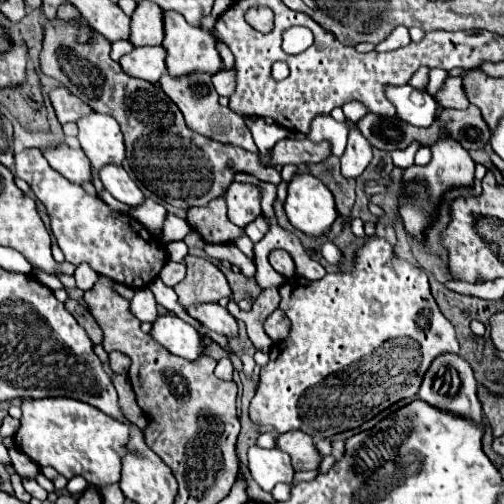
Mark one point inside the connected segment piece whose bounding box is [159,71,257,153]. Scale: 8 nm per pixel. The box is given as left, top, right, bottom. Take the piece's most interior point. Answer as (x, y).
(194, 94)

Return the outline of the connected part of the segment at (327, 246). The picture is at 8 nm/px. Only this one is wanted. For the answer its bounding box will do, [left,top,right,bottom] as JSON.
[321,241,341,265]

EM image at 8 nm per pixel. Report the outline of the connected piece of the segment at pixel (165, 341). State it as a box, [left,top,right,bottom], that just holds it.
[151,313,203,361]

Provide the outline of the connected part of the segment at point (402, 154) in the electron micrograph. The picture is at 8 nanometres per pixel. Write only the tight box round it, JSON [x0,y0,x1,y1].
[390,143,419,169]

